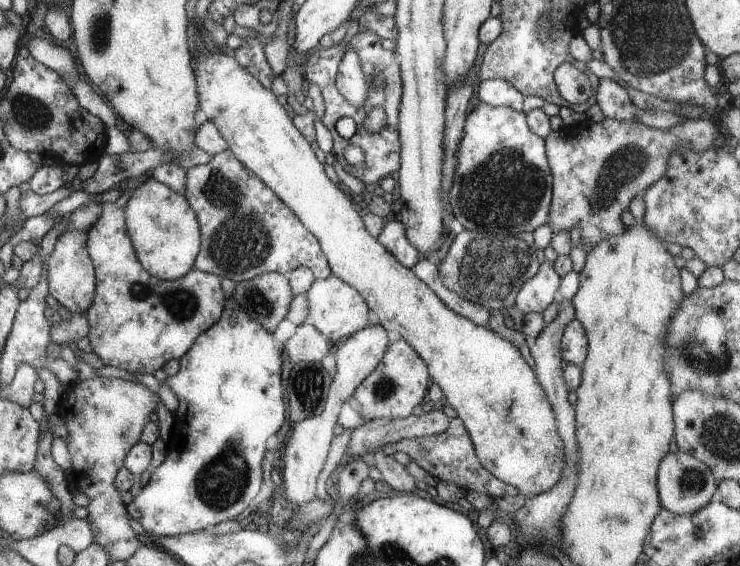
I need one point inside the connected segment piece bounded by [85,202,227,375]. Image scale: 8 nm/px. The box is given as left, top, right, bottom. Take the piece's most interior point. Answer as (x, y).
(137, 322)

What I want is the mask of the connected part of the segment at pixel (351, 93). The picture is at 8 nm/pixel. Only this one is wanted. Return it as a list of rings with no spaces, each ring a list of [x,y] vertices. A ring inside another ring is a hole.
[[[352,46],[345,50],[340,60],[336,86],[344,98],[356,108],[360,108],[368,100],[368,88],[372,87],[372,77],[362,70],[361,58],[354,53]]]

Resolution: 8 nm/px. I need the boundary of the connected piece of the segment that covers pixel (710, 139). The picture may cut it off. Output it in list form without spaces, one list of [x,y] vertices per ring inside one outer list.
[[[605,118],[598,123],[591,121],[582,122],[573,127],[562,127],[558,131],[550,132],[546,136],[546,156],[554,176],[552,184],[552,206],[548,212],[548,226],[554,234],[558,232],[571,232],[574,228],[580,230],[580,242],[584,244],[586,254],[599,245],[608,236],[620,236],[626,225],[622,226],[620,214],[630,208],[630,200],[634,196],[642,196],[650,186],[664,178],[670,168],[672,154],[676,154],[678,146],[690,146],[692,152],[702,154],[708,150],[722,136],[718,130],[720,124],[708,118],[687,119],[683,123],[674,124],[670,128],[658,129],[649,127],[640,122],[620,122]]]

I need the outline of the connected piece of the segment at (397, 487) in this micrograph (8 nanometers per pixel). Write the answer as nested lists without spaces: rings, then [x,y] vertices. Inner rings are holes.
[[[382,449],[374,452],[374,460],[375,467],[382,474],[382,480],[393,489],[394,493],[411,493],[415,488],[420,487],[406,467],[398,463],[393,456],[386,456]]]

